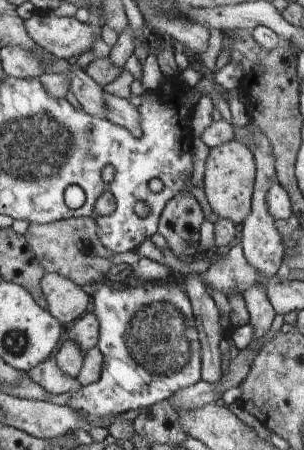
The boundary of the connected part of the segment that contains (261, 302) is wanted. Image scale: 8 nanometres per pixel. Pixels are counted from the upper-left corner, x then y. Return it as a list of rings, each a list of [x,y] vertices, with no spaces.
[[[263,285],[245,291],[243,296],[250,316],[249,325],[251,325],[254,330],[253,339],[251,339],[251,342],[247,345],[248,347],[255,342],[259,342],[259,339],[269,332],[276,311],[269,299],[267,299]]]

